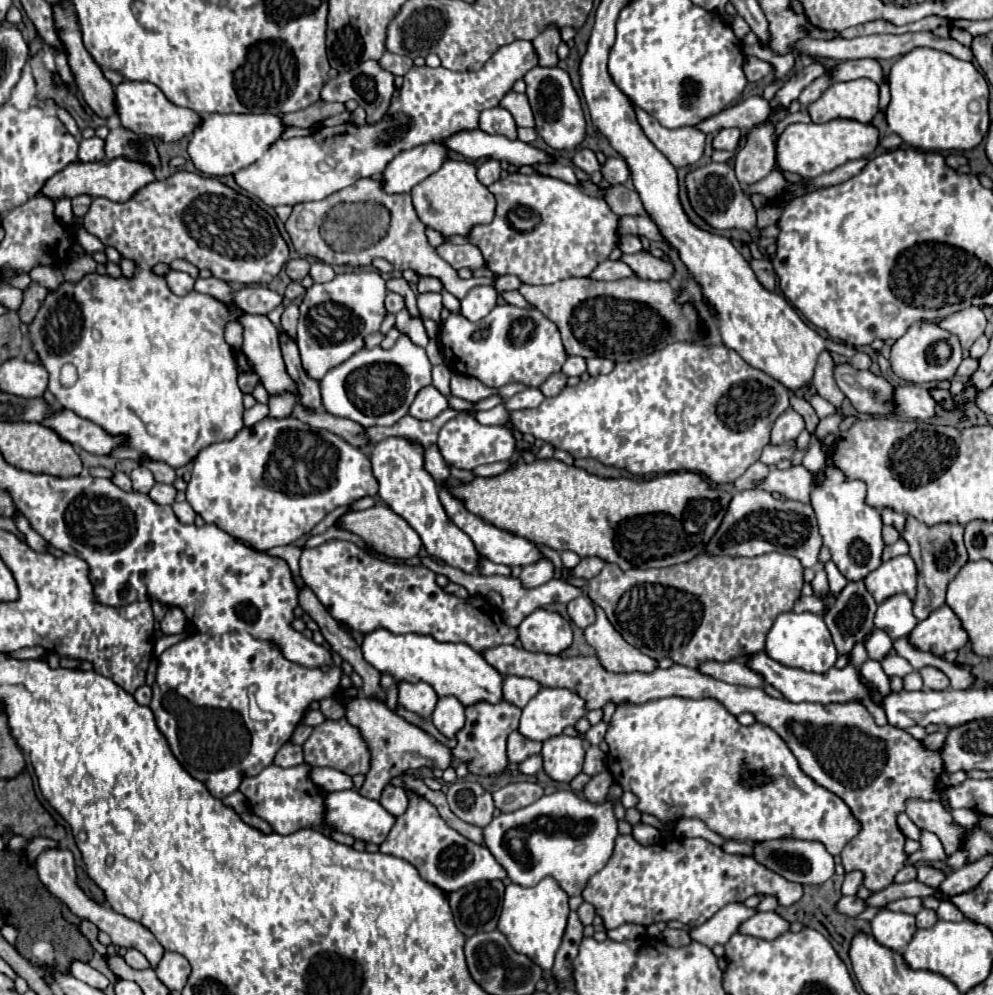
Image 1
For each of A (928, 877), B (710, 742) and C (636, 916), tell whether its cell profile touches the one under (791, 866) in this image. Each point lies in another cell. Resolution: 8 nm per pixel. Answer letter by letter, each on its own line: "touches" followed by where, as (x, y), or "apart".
A: apart
B: touches (798, 839)
C: touches (775, 872)

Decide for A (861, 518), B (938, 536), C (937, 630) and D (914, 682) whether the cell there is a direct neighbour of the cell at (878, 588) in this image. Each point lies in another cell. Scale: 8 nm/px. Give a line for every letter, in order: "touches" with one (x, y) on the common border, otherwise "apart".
A: touches (872, 571)
B: touches (917, 575)
C: apart
D: apart

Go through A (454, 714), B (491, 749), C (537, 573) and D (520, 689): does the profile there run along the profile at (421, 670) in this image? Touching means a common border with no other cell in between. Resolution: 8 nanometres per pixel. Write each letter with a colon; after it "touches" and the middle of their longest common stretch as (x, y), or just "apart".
A: touches (456, 698)
B: touches (485, 700)
C: apart
D: touches (502, 687)

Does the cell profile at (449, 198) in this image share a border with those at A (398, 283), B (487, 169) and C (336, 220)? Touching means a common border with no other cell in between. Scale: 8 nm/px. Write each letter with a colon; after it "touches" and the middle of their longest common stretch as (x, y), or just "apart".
A: apart
B: touches (478, 178)
C: touches (416, 211)

